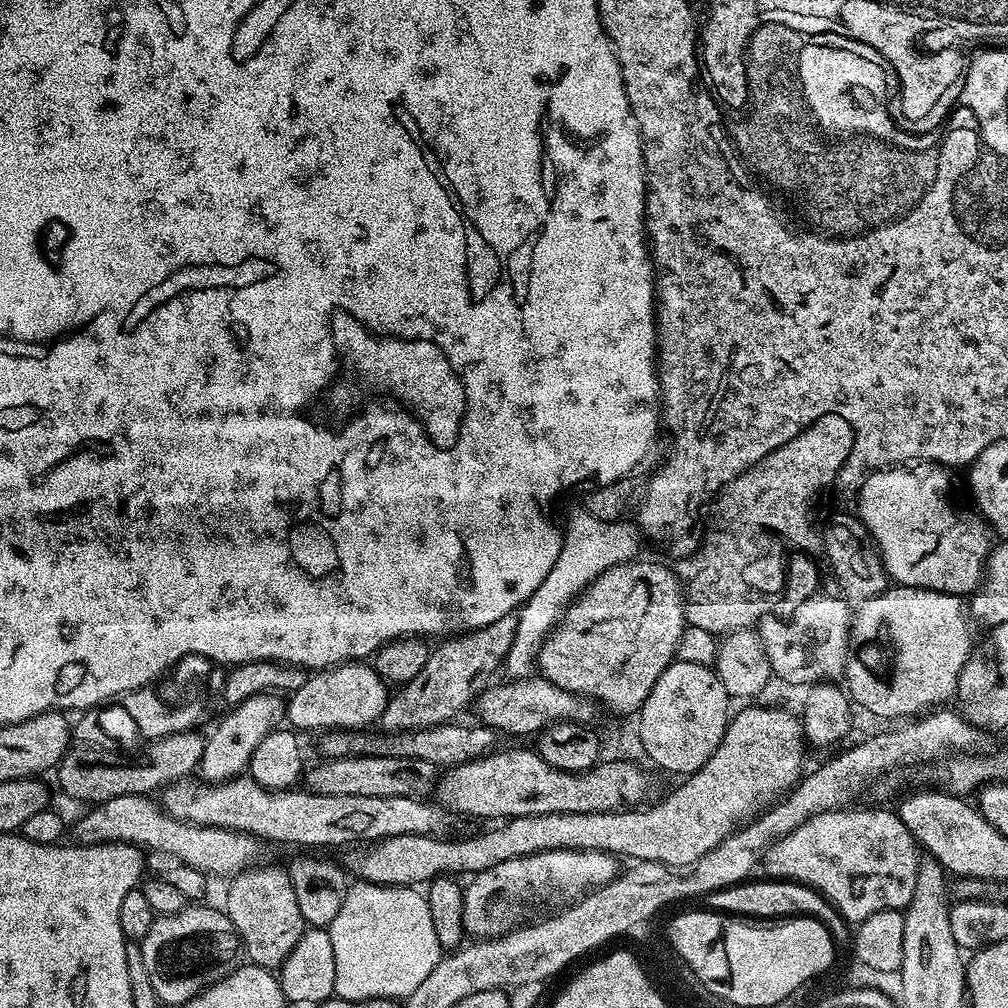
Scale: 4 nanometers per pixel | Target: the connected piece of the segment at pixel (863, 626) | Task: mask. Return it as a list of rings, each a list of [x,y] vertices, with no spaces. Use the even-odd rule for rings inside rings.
[[[890,586],[874,598],[859,601],[852,618],[851,643],[853,645],[868,644],[875,638],[876,632],[884,631],[896,647],[896,657],[892,660],[892,677],[889,680],[875,676],[862,661],[856,658],[849,659],[842,680],[853,705],[857,709],[865,708],[872,716],[881,716],[884,720],[890,720],[886,722],[900,722],[905,718],[916,718],[937,706],[947,705],[949,703],[947,700],[951,701],[956,695],[962,668],[974,655],[971,623],[973,624],[973,621],[970,619],[969,609],[961,597],[925,588]]]

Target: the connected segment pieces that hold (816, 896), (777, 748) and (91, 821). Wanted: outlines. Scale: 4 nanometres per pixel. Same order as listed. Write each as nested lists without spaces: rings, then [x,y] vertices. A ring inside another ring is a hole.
[[[779,878],[753,879],[751,882],[734,884],[731,888],[722,888],[711,893],[711,907],[725,914],[735,914],[740,918],[815,918],[828,928],[837,945],[849,943],[850,925],[823,896],[807,884],[797,884],[791,880]],[[753,883],[753,884],[752,884]],[[849,931],[849,932],[848,932]]]
[[[744,708],[740,713],[733,715],[728,721],[728,728],[724,731],[722,742],[718,742],[718,750],[714,750],[714,754],[710,754],[710,758],[701,766],[698,771],[691,773],[665,800],[649,803],[647,807],[637,806],[631,810],[621,810],[619,812],[595,812],[594,814],[538,814],[537,816],[514,816],[505,819],[503,822],[497,823],[489,832],[482,832],[478,836],[470,836],[466,840],[448,840],[449,838],[441,838],[439,836],[419,836],[418,834],[398,834],[391,836],[385,840],[374,840],[371,842],[361,843],[359,846],[352,846],[347,849],[348,852],[344,856],[343,867],[347,869],[353,876],[356,875],[357,881],[365,884],[385,884],[387,888],[407,888],[409,886],[424,886],[428,881],[436,876],[447,876],[449,874],[461,874],[460,872],[468,872],[467,874],[475,874],[486,870],[490,866],[494,866],[498,862],[506,862],[510,858],[518,858],[519,856],[529,856],[530,854],[538,854],[539,852],[553,852],[554,850],[598,850],[599,852],[610,852],[617,858],[629,856],[629,861],[643,862],[649,860],[655,864],[664,864],[668,868],[683,870],[694,862],[698,862],[698,858],[702,858],[702,854],[706,854],[710,850],[714,850],[720,843],[736,831],[737,828],[748,823],[749,820],[755,820],[765,808],[777,803],[779,794],[787,794],[795,788],[800,780],[804,768],[804,748],[806,749],[806,741],[804,739],[804,725],[801,717],[796,716],[792,712],[787,712],[784,708]]]
[[[119,796],[110,798],[105,804],[89,807],[88,813],[73,828],[71,825],[71,839],[78,844],[134,844],[149,853],[165,852],[186,862],[186,866],[194,866],[194,870],[204,873],[209,878],[238,876],[241,872],[249,871],[257,863],[256,855],[259,854],[262,846],[257,837],[246,832],[233,832],[230,828],[206,828],[202,824],[189,824],[186,820],[174,818],[157,801],[157,805],[154,801],[155,799],[146,796]]]

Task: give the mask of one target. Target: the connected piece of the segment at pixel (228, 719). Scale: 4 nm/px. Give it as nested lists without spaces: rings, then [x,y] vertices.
[[[265,692],[258,694],[254,698],[248,698],[246,702],[241,704],[233,704],[227,709],[228,713],[221,718],[216,724],[216,729],[212,733],[207,733],[204,741],[204,753],[200,759],[198,769],[199,775],[205,781],[219,782],[221,780],[232,780],[236,776],[241,775],[247,769],[250,758],[254,754],[254,750],[258,746],[258,742],[262,742],[262,738],[266,738],[266,734],[275,732],[281,727],[286,720],[286,700],[283,696],[267,696]]]

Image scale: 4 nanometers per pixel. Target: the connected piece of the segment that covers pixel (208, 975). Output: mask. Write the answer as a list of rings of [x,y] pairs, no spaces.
[[[189,906],[178,914],[157,916],[150,934],[139,941],[146,974],[150,974],[154,994],[158,994],[161,1005],[183,1006],[212,984],[226,979],[241,963],[240,935],[227,911],[200,907],[204,906]]]

